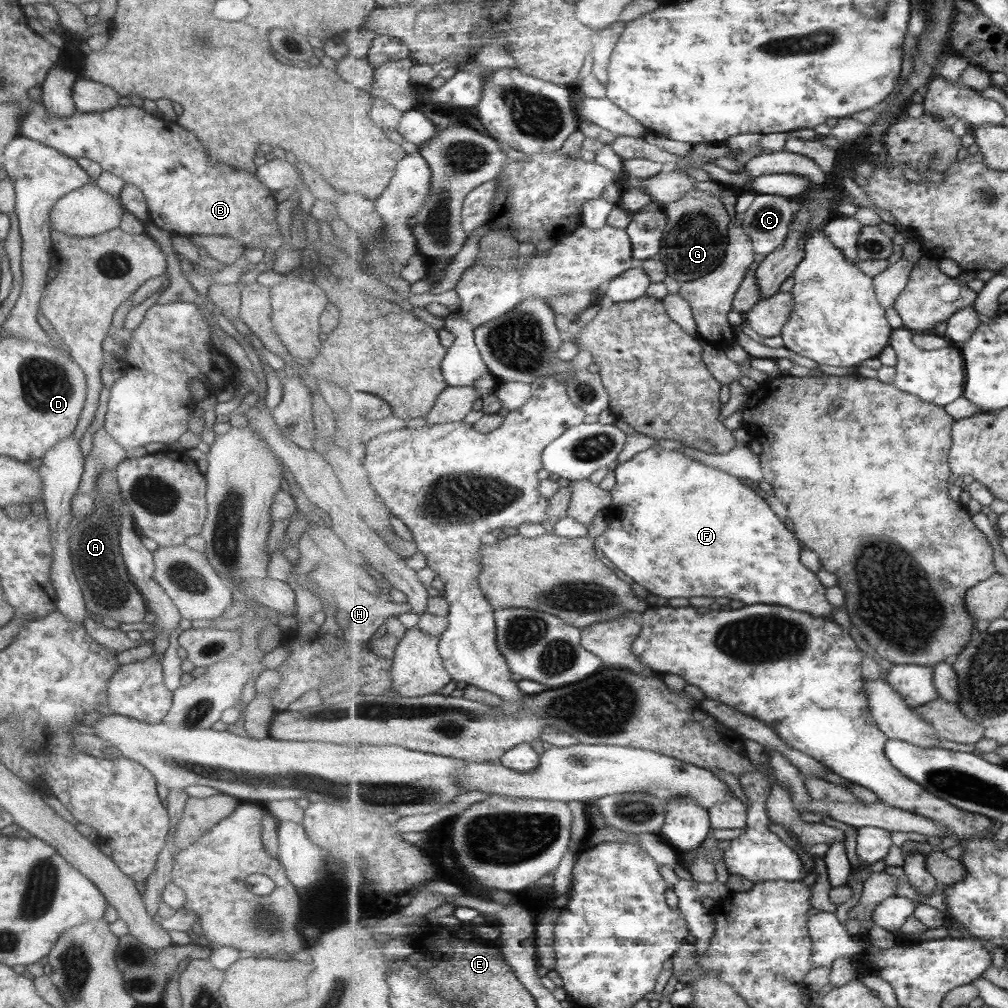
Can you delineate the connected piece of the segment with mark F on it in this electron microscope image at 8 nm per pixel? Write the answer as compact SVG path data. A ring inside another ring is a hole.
M653 447L639 452L629 462L614 466L611 469L616 479L616 485L611 491L612 507L608 511L609 521L608 528L598 537L596 537L596 547L599 548L604 556L609 559L619 571L623 572L633 579L634 583L639 584L658 597L665 599L685 598L693 600L699 596L699 600L703 596L727 596L731 600L741 600L745 604L777 604L787 608L797 609L797 612L805 612L811 614L815 618L825 618L825 620L833 619L835 612L834 605L827 600L828 588L825 587L817 574L811 570L807 570L801 564L801 552L803 548L793 536L793 532L779 520L777 514L771 510L771 506L767 504L763 496L757 495L755 487L750 483L738 479L736 476L723 472L721 469L715 468L713 465L705 464L703 461L697 460L689 456L683 451L665 450L665 448Z

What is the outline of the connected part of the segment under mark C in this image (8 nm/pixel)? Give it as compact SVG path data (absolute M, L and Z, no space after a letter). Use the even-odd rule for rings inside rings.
M759 195L743 214L743 228L752 236L757 254L767 256L788 238L797 213L790 198Z

